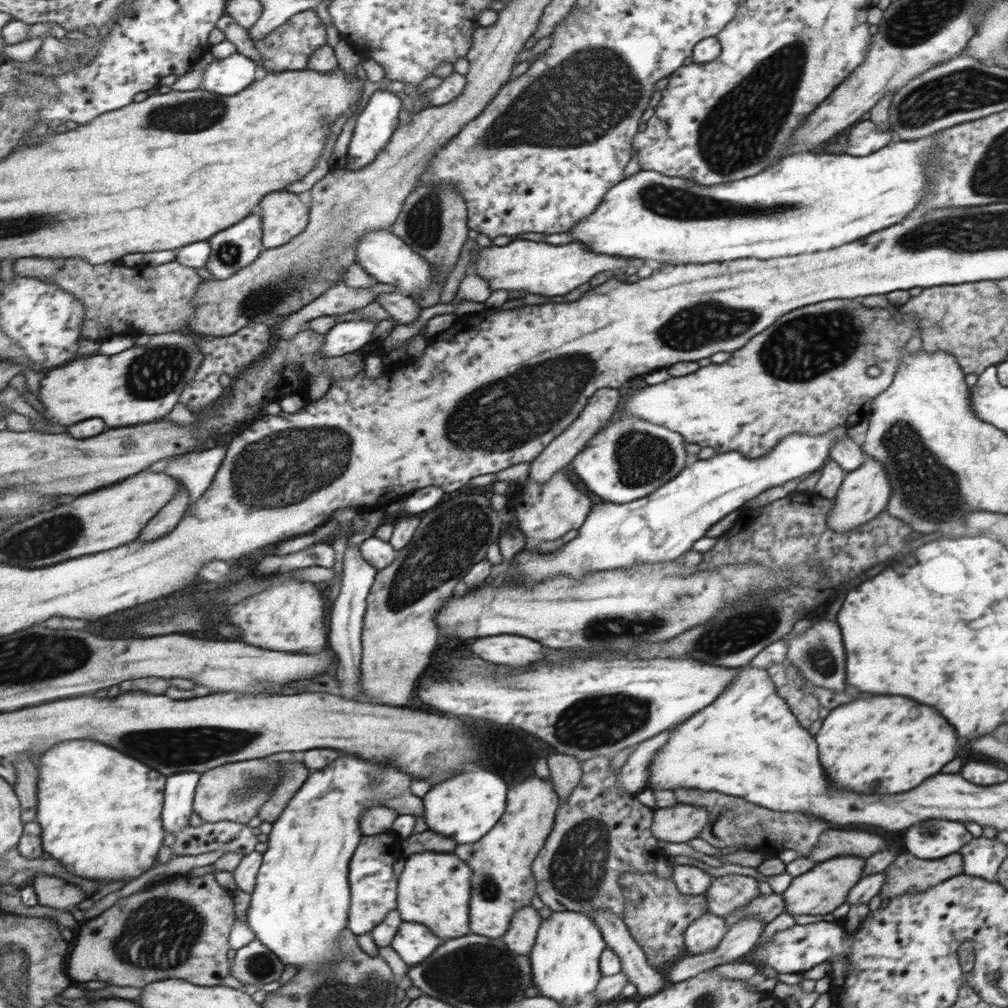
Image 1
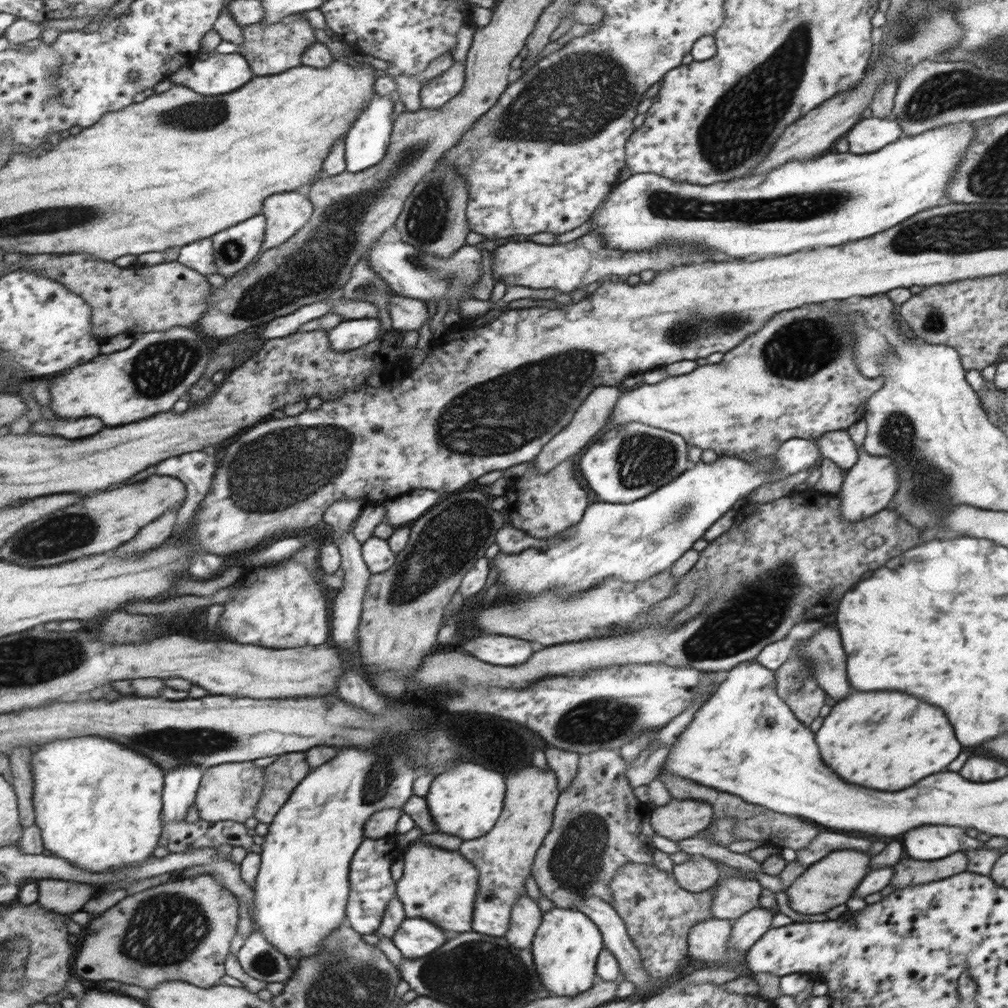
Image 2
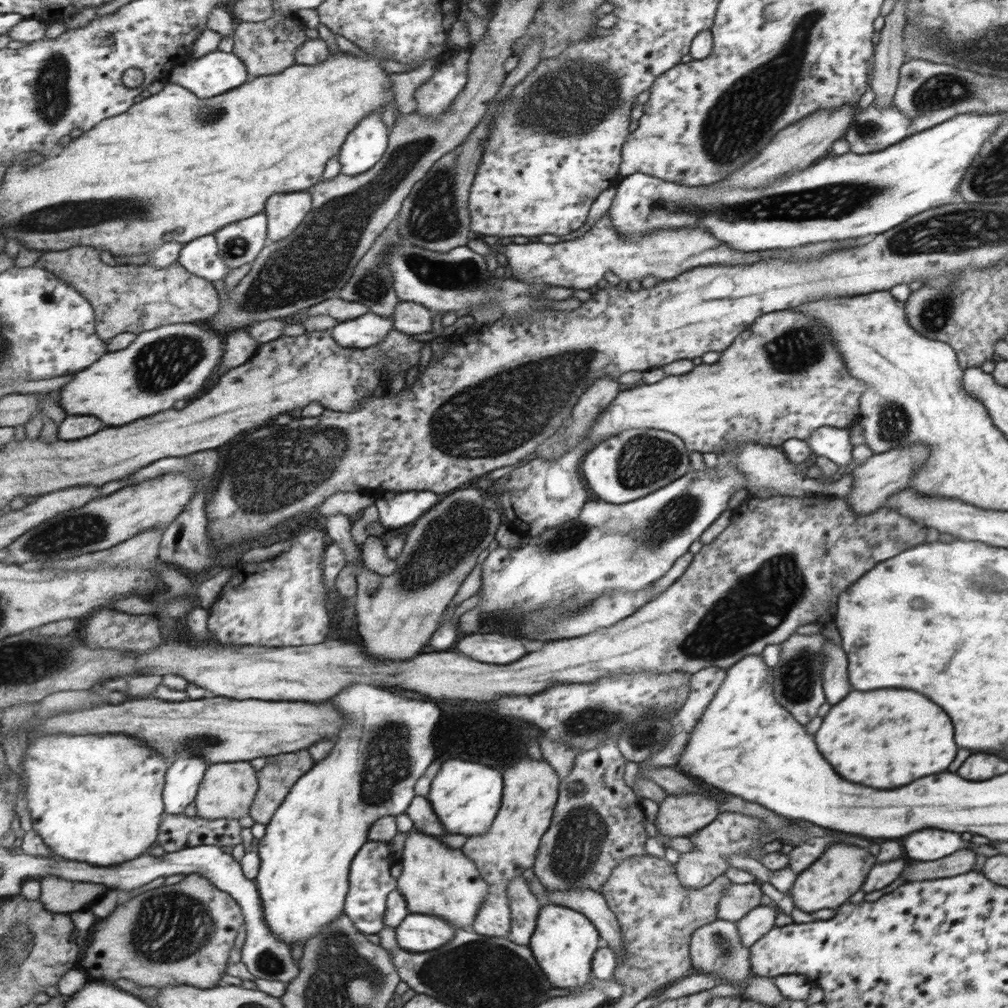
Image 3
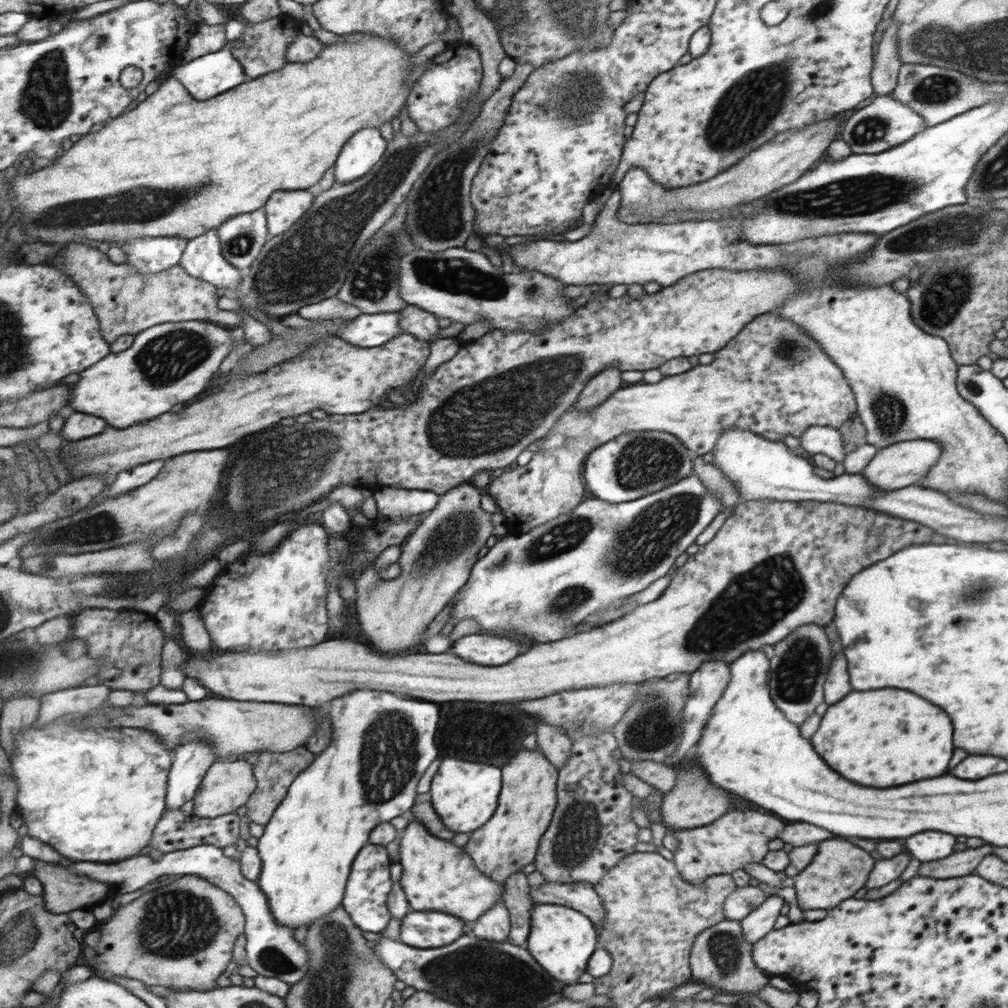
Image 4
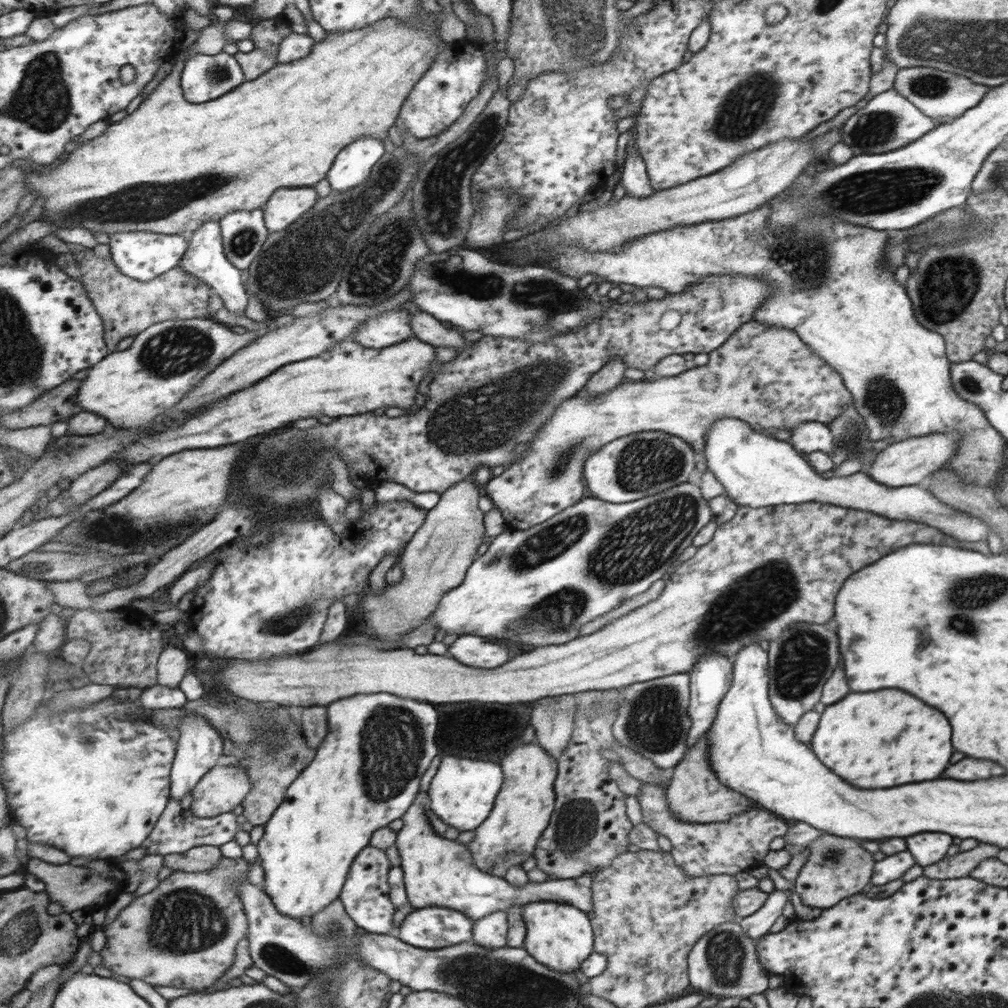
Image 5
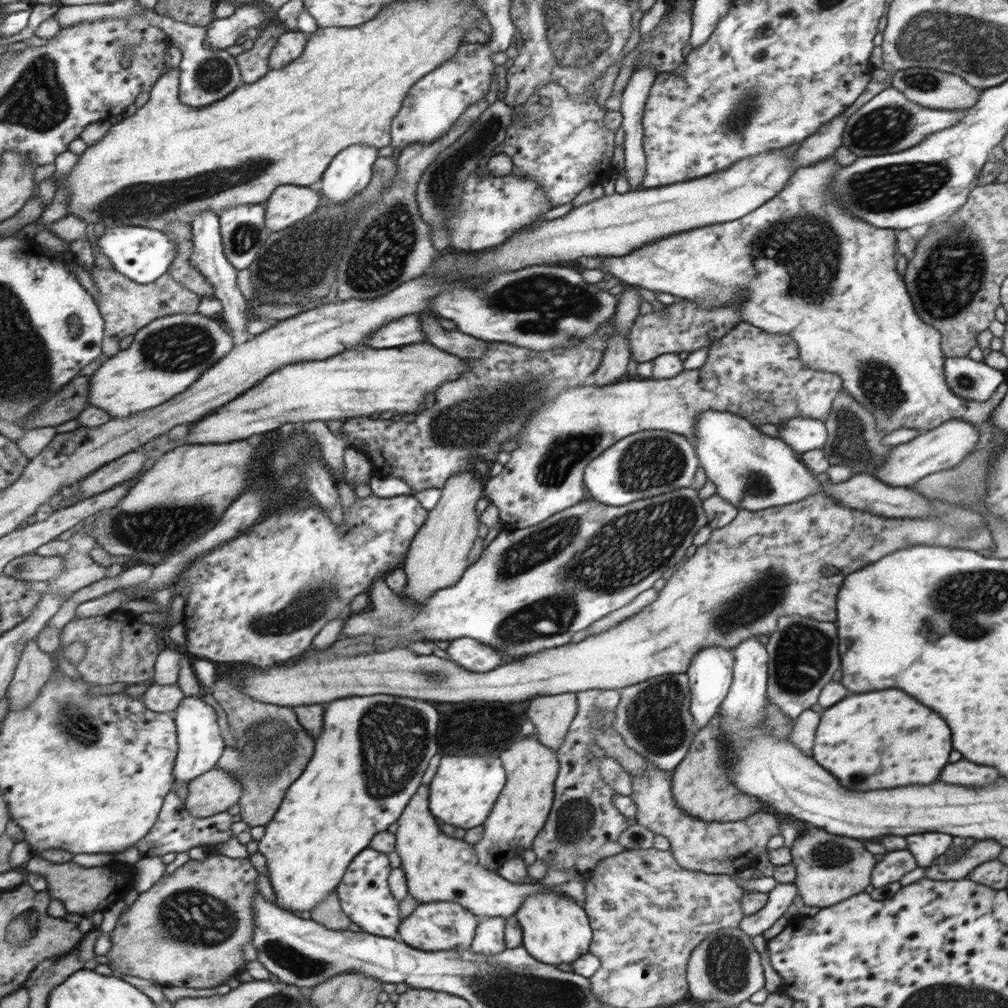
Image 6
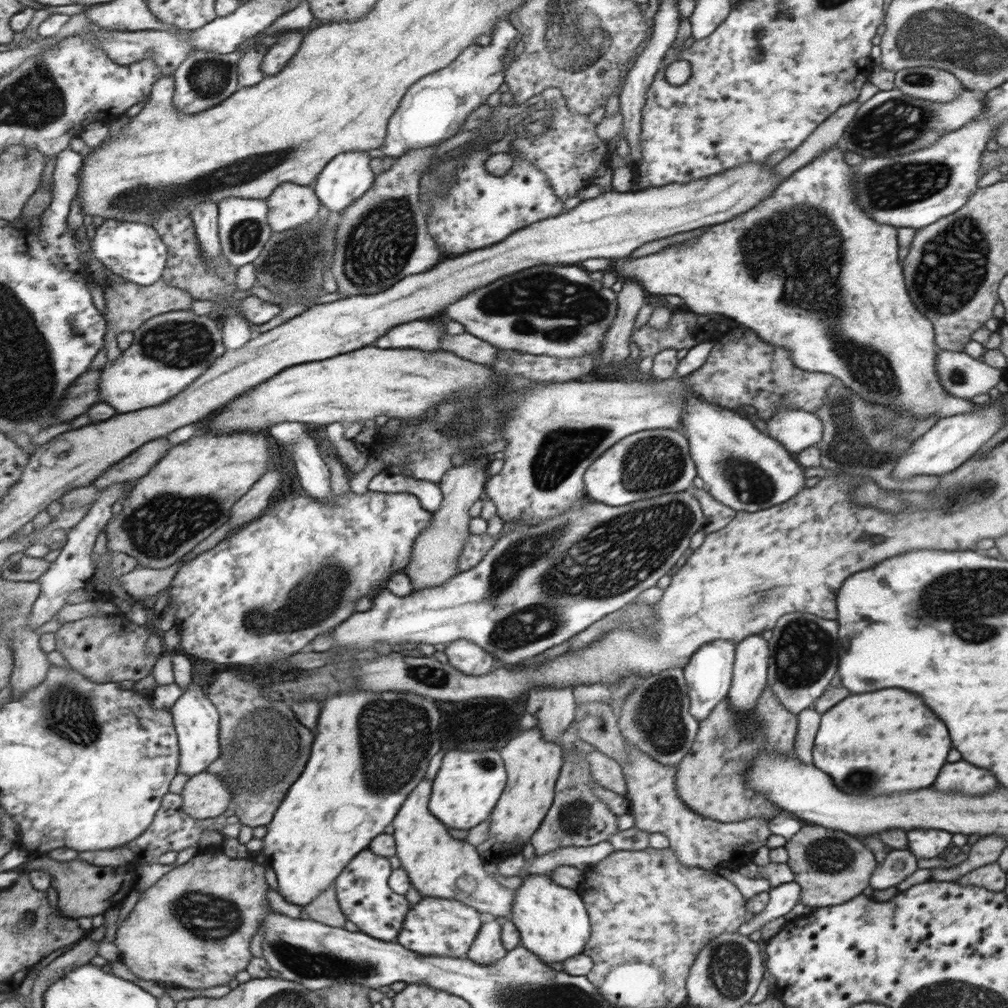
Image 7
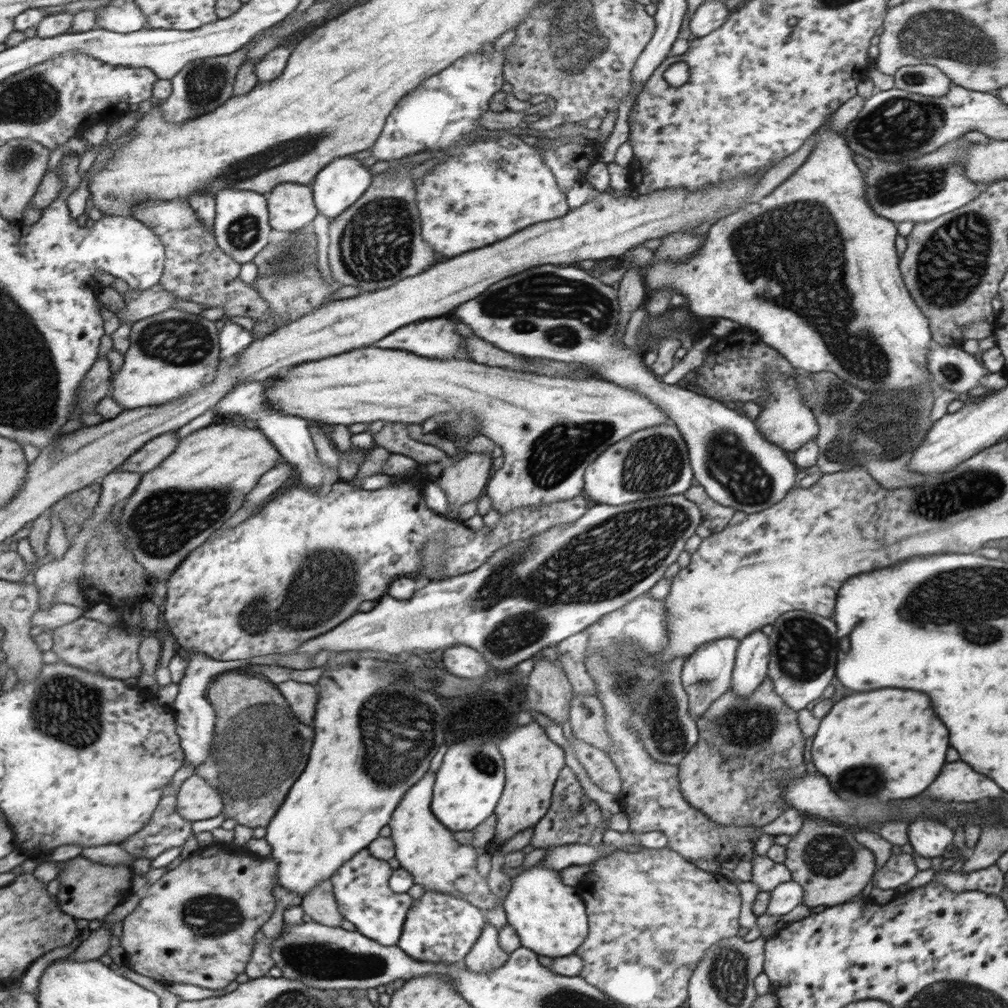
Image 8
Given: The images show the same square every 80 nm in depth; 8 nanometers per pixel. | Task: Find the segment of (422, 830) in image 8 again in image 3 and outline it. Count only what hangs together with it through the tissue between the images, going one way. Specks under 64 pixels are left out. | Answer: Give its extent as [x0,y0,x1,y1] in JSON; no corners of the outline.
[397,827,625,956]

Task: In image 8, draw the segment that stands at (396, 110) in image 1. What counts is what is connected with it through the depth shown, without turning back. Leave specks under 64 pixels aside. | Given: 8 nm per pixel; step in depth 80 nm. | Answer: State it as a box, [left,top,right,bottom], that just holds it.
[313,156,372,220]

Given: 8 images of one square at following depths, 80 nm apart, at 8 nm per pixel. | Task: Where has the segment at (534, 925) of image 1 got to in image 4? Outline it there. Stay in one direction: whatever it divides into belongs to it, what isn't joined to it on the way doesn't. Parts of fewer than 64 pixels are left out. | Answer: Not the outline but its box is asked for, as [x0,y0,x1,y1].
[502,870,536,946]

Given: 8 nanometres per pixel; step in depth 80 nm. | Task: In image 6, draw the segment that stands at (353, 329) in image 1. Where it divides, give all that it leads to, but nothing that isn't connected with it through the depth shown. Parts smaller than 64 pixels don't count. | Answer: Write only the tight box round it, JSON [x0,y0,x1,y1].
[365,315,428,348]

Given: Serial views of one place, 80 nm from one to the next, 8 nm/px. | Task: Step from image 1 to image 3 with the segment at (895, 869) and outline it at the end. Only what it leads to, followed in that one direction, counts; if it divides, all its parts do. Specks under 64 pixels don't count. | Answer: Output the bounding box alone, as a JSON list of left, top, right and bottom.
[904,850,976,882]

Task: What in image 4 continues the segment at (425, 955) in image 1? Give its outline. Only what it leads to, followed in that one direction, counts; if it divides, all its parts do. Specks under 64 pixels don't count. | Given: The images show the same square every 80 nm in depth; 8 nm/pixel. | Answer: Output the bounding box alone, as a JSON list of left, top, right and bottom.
[399,912,469,948]

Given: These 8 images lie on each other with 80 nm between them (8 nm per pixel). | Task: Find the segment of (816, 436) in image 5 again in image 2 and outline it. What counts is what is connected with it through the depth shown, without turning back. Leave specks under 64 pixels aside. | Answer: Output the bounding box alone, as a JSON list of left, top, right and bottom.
[816,430,860,471]

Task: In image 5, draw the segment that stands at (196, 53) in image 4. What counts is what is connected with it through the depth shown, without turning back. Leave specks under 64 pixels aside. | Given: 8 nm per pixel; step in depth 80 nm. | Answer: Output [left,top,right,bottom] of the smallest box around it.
[29,13,452,235]

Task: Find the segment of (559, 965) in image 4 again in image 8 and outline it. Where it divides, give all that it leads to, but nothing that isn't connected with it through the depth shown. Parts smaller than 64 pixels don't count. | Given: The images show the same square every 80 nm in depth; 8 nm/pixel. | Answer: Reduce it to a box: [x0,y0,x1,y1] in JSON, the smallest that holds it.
[502,863,589,958]

